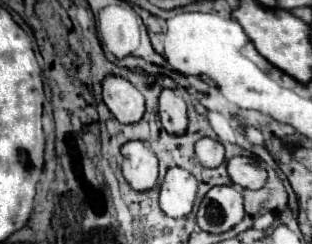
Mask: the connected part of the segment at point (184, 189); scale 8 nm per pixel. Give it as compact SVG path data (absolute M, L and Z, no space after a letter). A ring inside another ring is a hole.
M171 167L167 171L163 183L161 183L161 209L169 217L185 217L193 209L193 201L197 195L197 179L181 169L181 167Z

